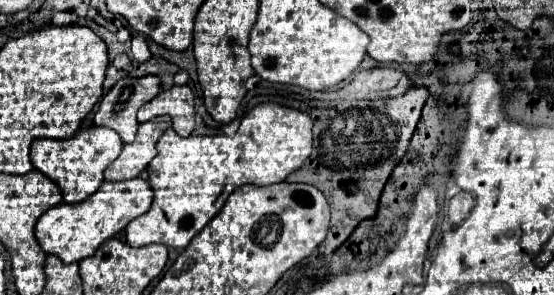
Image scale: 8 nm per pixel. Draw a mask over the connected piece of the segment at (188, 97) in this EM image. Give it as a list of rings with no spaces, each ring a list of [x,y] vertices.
[[[172,86],[170,90],[162,90],[156,98],[152,98],[150,102],[146,102],[138,110],[138,122],[146,122],[146,120],[152,120],[152,118],[162,116],[162,114],[168,114],[172,118],[176,134],[190,136],[192,130],[194,130],[194,116],[196,116],[194,114],[194,96],[192,96],[192,90],[188,86]]]

